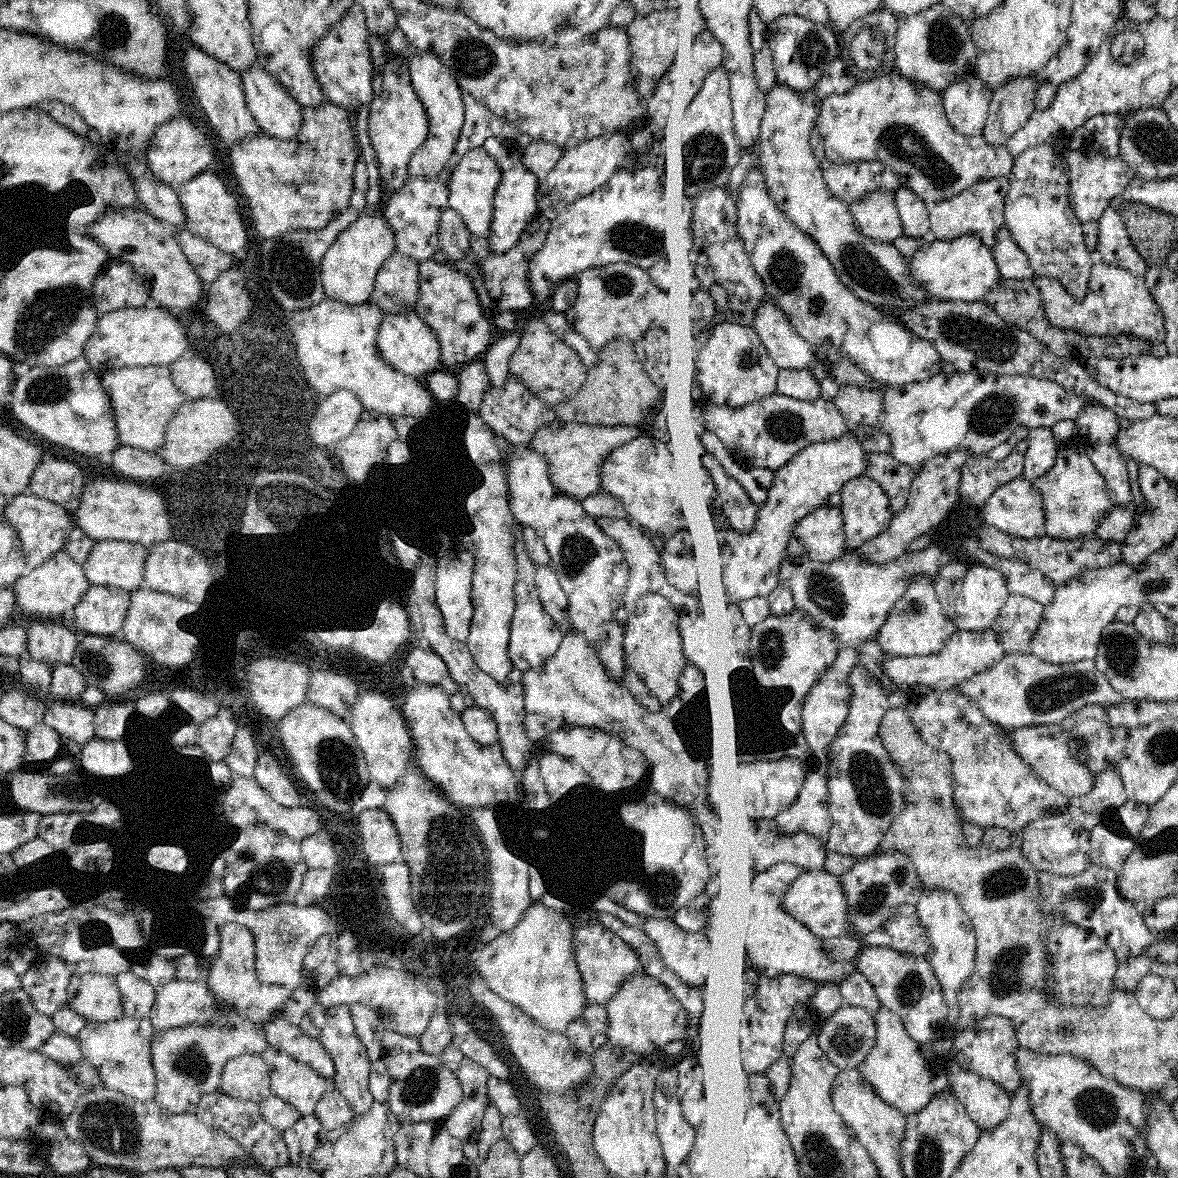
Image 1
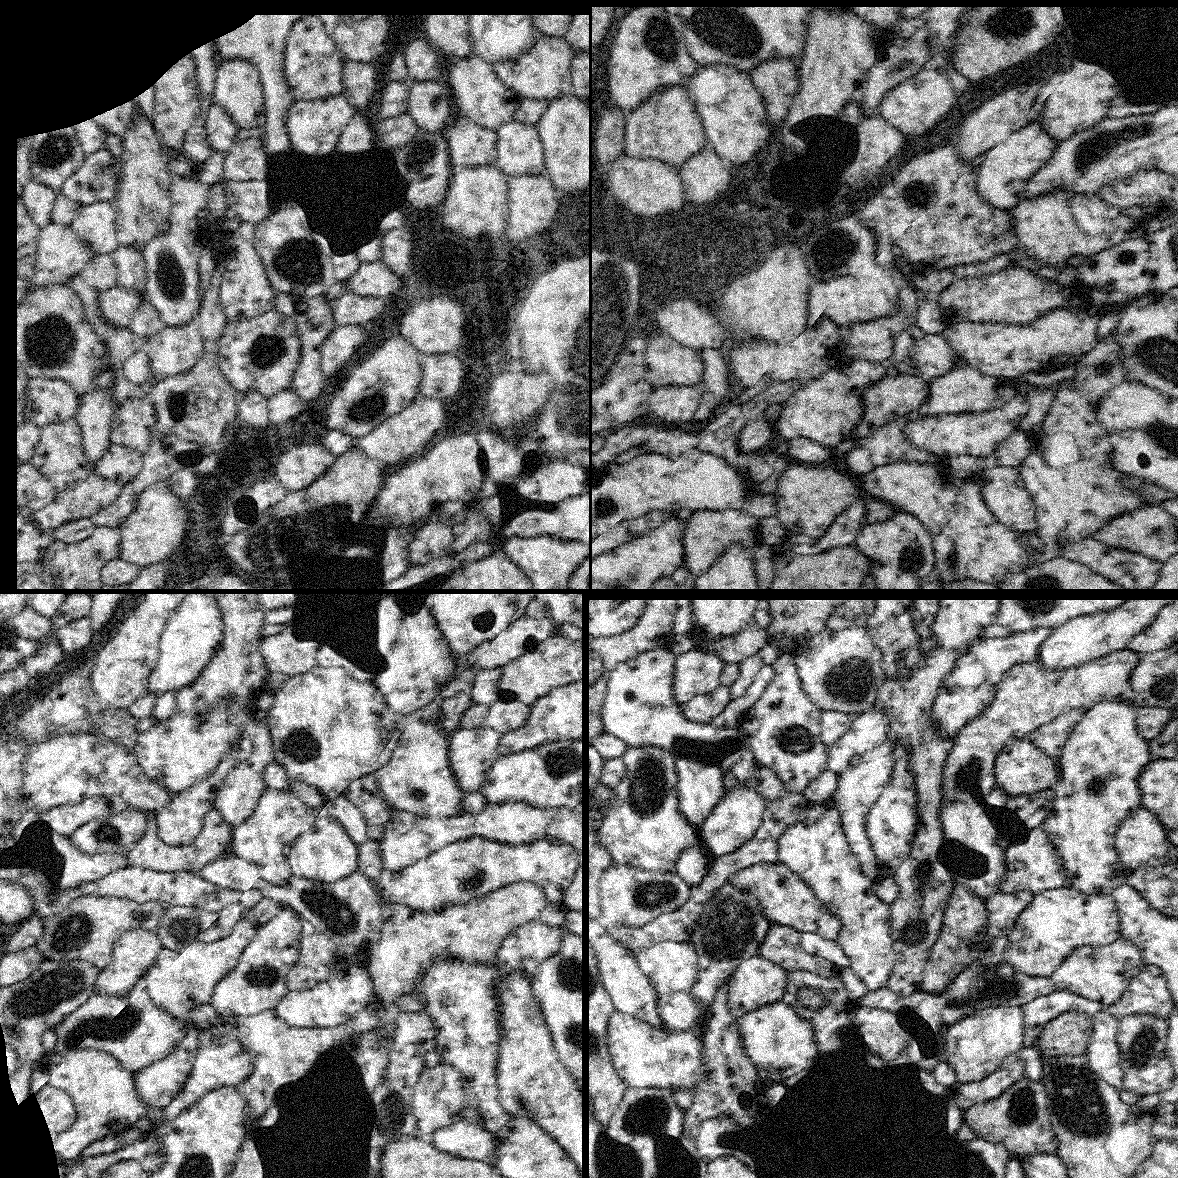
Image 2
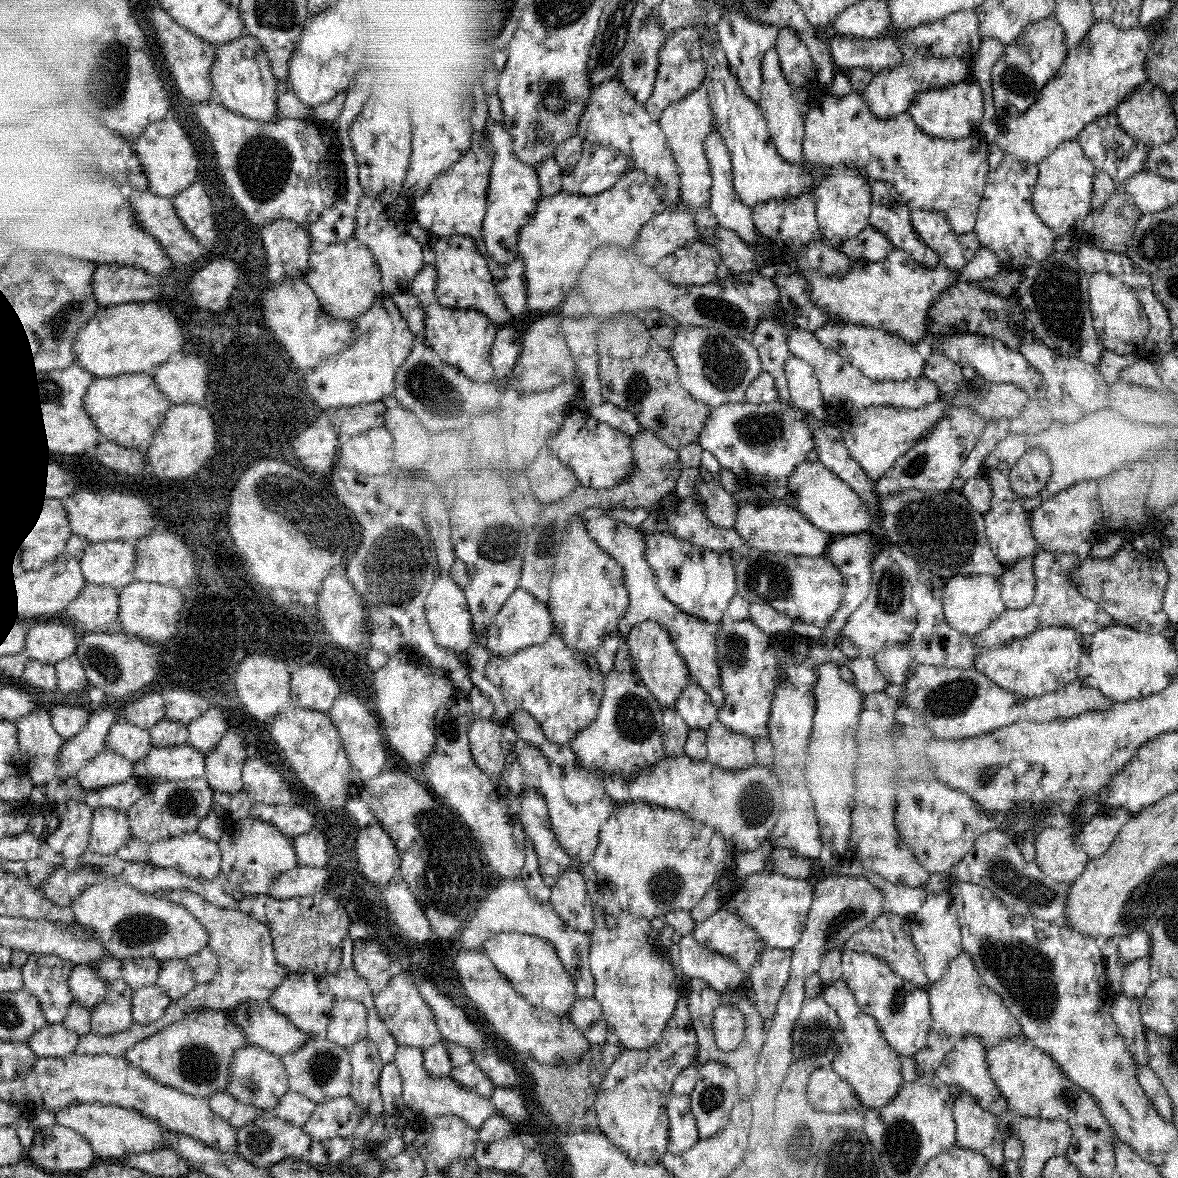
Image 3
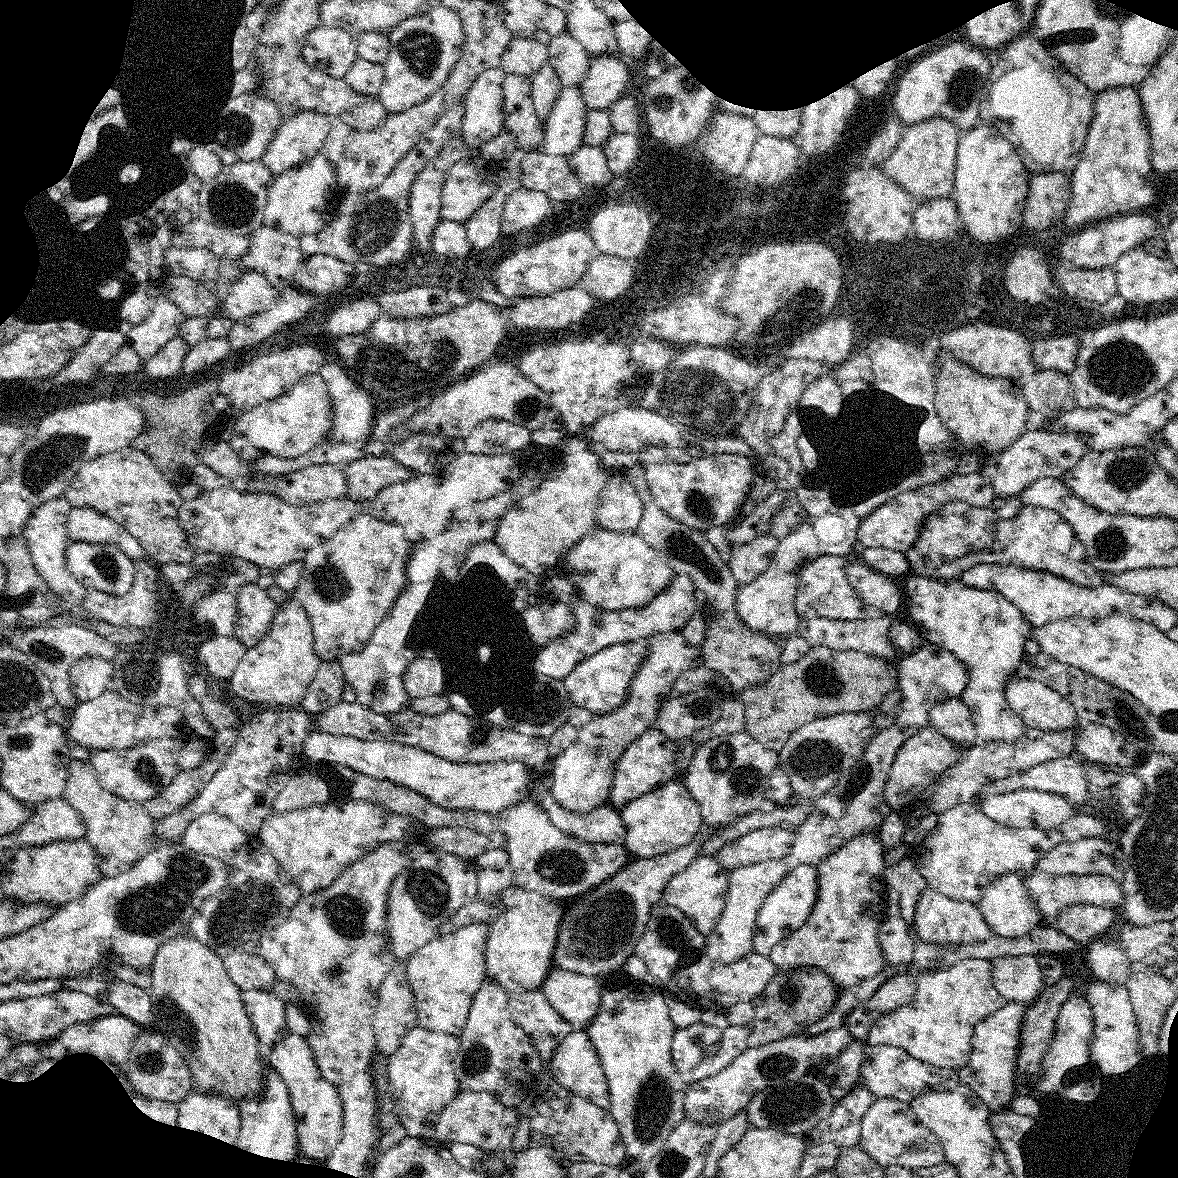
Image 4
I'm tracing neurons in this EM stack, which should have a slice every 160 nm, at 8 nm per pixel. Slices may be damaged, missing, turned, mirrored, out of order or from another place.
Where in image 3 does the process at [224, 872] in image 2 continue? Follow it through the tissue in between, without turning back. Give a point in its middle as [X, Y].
[771, 972]

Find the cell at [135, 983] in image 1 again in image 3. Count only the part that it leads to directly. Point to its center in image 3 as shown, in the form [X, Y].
[148, 1003]

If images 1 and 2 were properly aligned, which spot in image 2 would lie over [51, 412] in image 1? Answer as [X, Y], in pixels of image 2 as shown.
[643, 59]

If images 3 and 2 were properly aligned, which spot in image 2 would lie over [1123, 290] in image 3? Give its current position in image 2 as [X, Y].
[1006, 1046]

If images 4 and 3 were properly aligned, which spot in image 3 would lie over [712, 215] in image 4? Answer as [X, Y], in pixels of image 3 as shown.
[214, 602]

